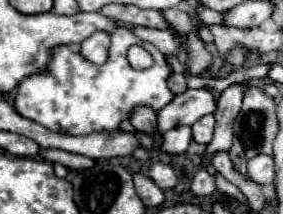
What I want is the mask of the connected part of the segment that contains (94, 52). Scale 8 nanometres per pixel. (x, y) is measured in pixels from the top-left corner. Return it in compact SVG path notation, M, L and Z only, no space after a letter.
M98 30L80 44L80 54L94 64L104 64L108 58L108 46L110 46L110 34Z

